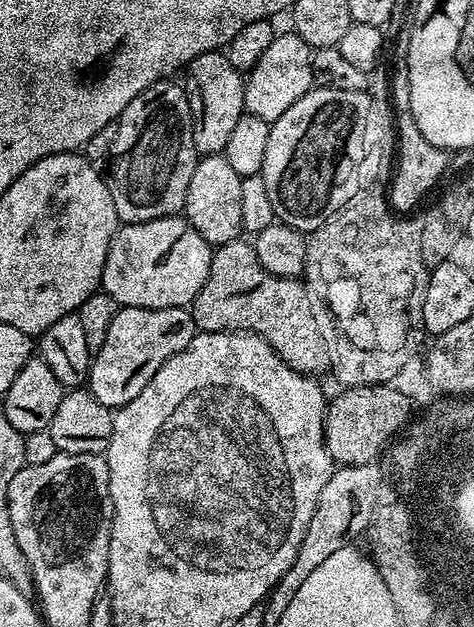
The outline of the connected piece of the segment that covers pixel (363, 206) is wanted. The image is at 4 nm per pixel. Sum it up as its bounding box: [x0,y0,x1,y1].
[306,188,429,386]

